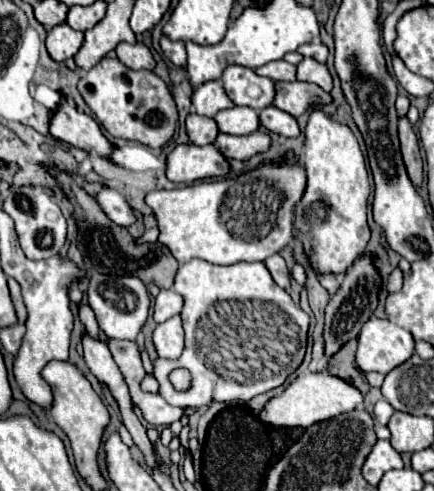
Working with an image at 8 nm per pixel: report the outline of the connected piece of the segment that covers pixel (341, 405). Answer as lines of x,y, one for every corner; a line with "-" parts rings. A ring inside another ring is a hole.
300,365
298,369
302,369
301,374
296,377
292,384
286,386
286,390
274,398
270,398
262,412
260,412
260,420
264,424
274,424
276,428
294,428
294,426
302,426
308,428
316,422
328,420
332,416
338,416
342,412
350,412
356,408
356,404
360,404
364,400
364,396
348,382
328,374
328,372
310,372
304,365

